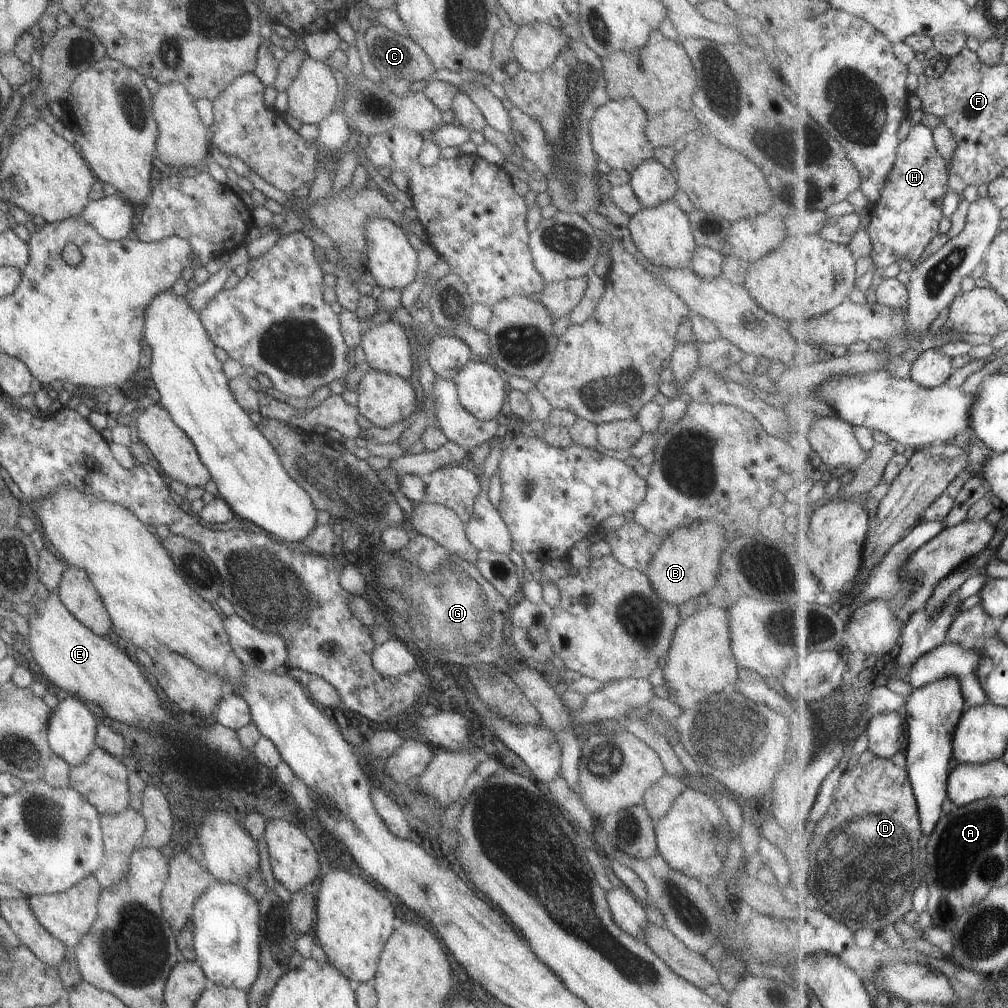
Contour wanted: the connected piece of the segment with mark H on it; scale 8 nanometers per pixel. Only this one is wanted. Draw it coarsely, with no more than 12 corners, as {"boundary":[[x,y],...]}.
{"boundary":[[913,125],[866,228],[875,267],[940,232],[949,164]]}

